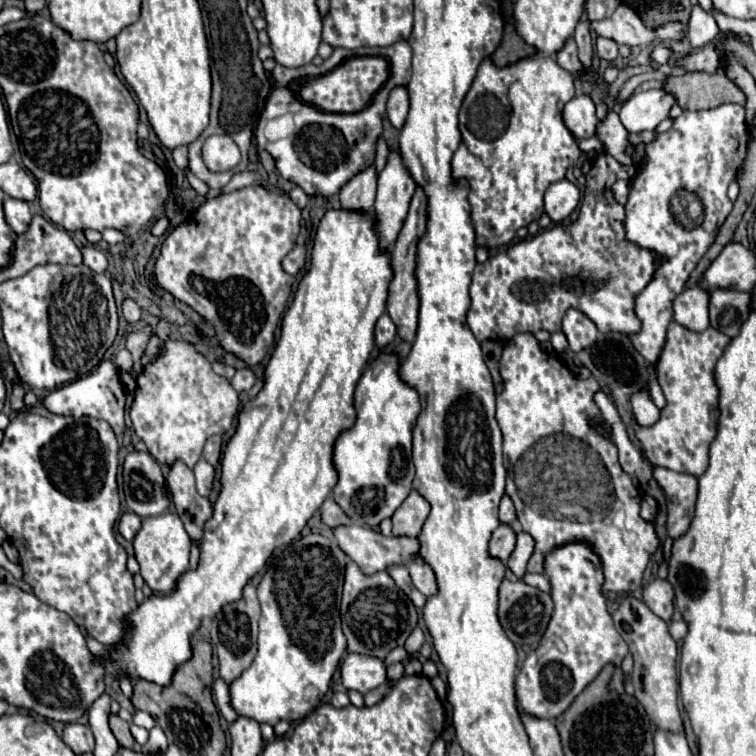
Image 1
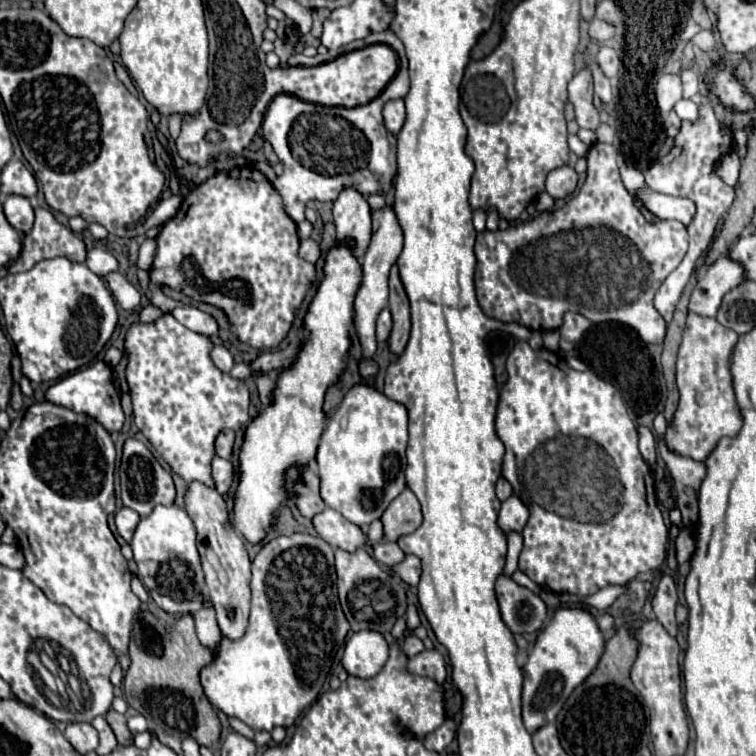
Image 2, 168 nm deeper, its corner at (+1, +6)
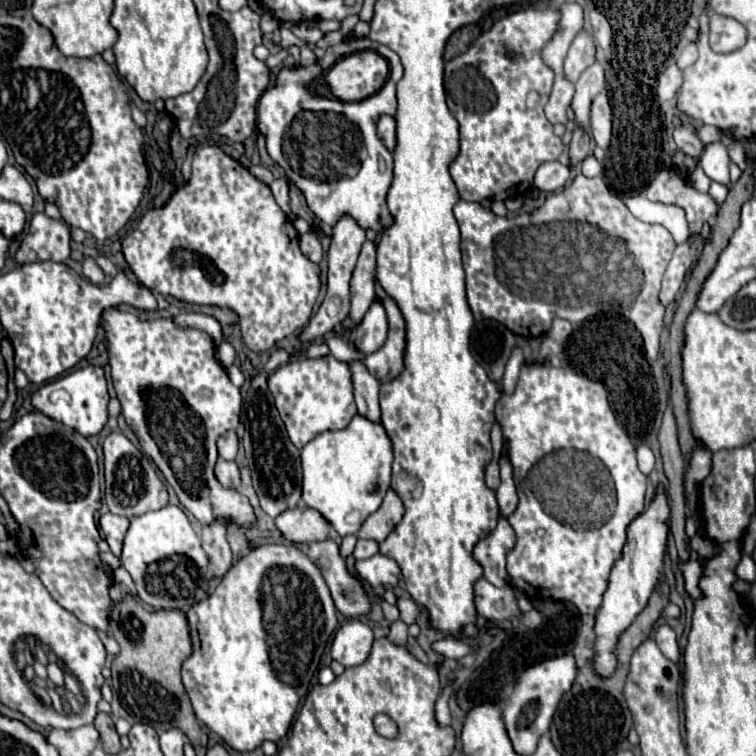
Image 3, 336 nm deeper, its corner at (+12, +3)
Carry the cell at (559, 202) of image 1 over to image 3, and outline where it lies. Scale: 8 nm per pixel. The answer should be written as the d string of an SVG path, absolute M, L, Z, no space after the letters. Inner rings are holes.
M548 161L548 163L540 165L540 169L536 171L534 185L540 191L554 193L554 191L562 189L568 179L570 179L570 167L568 165L562 165L560 161Z

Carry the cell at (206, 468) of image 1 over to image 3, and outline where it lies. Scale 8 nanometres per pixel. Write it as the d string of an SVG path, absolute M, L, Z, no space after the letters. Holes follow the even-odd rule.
M218 459L216 461L216 467L214 467L214 475L216 479L220 481L222 487L238 487L240 485L240 471L236 467L234 461L224 461L224 459Z

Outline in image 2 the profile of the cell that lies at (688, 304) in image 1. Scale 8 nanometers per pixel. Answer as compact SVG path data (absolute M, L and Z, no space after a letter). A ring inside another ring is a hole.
M729 256L715 260L699 278L691 294L689 310L701 316L717 316L723 296L743 282L745 282L745 272L739 262L735 262Z

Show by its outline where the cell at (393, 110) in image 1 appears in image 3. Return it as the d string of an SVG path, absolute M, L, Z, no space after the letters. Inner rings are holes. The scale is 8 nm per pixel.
M382 115L378 119L378 137L382 139L382 143L392 151L396 145L396 121L390 115Z

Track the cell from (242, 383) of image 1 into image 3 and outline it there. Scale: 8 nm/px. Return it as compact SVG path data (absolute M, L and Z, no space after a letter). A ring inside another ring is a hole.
M342 215L338 219L338 223L332 227L330 249L328 249L328 293L326 293L326 297L324 297L318 313L310 319L310 323L296 337L300 345L308 343L308 341L322 339L326 333L334 331L334 327L348 315L348 301L350 301L348 281L350 281L352 269L356 265L356 259L358 259L358 253L360 253L360 247L362 247L364 241L366 241L366 231L350 215Z

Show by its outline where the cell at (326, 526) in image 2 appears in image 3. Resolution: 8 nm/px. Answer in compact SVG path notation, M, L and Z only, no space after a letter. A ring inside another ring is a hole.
M300 503L296 509L288 509L274 519L282 535L296 545L310 545L326 541L332 533L332 525L312 507Z

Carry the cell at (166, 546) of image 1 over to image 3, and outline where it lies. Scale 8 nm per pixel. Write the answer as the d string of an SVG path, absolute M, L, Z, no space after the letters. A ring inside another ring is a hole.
M166 505L158 511L148 511L130 519L120 555L122 567L130 573L138 597L154 611L182 609L186 611L196 601L202 601L208 591L208 557L200 547L200 537L194 533L184 511L176 505Z

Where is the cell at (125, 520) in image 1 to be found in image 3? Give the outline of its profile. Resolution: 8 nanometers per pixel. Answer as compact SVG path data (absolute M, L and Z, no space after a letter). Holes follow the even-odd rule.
M108 511L108 513L104 513L100 517L100 527L102 527L104 539L110 545L112 553L114 555L120 555L122 541L124 541L124 535L128 531L129 520L126 517L120 517L120 515L114 515L114 513Z

